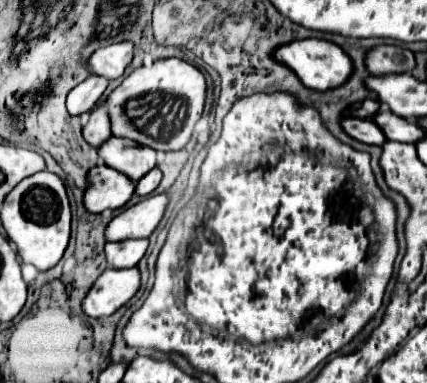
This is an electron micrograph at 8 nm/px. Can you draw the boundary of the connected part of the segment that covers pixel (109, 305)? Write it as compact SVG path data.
M106 269L82 299L82 311L88 317L100 319L118 311L128 303L140 287L140 273L132 269Z

